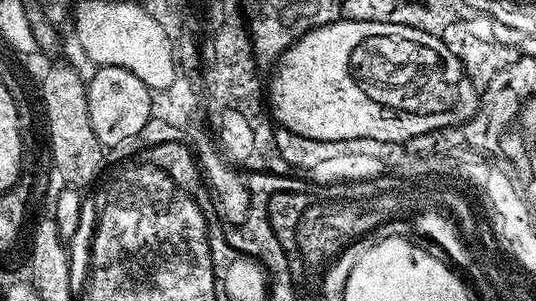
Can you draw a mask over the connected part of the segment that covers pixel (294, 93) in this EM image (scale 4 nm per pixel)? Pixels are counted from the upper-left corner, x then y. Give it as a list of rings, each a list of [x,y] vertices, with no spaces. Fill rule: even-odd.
[[[345,17],[343,20],[328,21],[323,24],[316,24],[313,30],[308,30],[304,35],[297,37],[284,54],[279,55],[276,71],[272,74],[272,83],[267,83],[266,98],[270,103],[270,114],[281,127],[297,133],[298,136],[308,137],[310,140],[320,141],[346,141],[355,138],[363,138],[365,142],[383,144],[406,144],[412,138],[421,138],[424,134],[431,134],[433,130],[448,130],[449,128],[460,128],[464,123],[470,121],[472,114],[476,111],[478,101],[478,87],[469,78],[465,65],[457,56],[451,45],[443,42],[440,34],[432,34],[429,31],[419,30],[414,27],[407,27],[406,24],[359,22],[358,19]],[[424,72],[438,74],[438,72],[454,72],[454,80],[458,86],[454,88],[454,98],[444,110],[436,112],[424,112]]]

